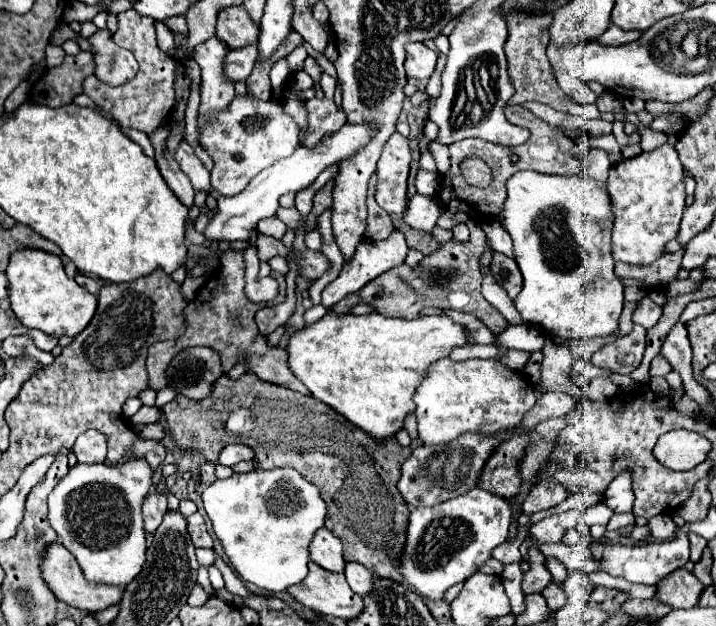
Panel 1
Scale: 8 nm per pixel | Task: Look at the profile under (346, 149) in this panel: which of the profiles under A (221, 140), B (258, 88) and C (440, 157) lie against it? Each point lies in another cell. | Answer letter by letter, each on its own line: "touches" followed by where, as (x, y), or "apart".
A: touches (259, 173)
B: apart
C: apart

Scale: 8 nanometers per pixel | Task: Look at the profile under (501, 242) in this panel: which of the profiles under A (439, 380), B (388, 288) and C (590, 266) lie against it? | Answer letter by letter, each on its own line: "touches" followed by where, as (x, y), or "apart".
A: apart
B: touches (483, 230)
C: touches (510, 236)

